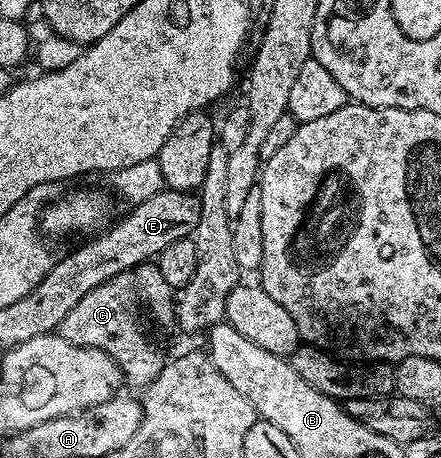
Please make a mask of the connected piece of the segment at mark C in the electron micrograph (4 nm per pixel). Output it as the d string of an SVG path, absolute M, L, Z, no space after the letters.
M154 262L140 263L132 271L122 271L117 277L97 285L97 289L85 293L81 301L73 309L69 309L65 321L61 321L57 334L65 341L82 347L101 349L119 366L123 378L129 384L146 388L161 373L165 355L159 352L159 347L143 332L139 324L138 307L148 307L151 315L161 322L172 322L175 313L173 288L165 277L161 277L161 269Z

